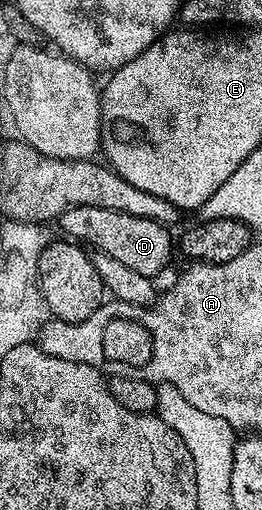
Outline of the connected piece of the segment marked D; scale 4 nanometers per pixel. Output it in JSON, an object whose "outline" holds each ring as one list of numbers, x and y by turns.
{"outline":[[76,206,67,208,61,213,59,219,62,235,76,240,81,244,88,244,94,251,101,251,107,256,113,256,122,264,127,264,132,271,139,272,140,275,149,279,156,279,156,274,161,274,165,270,165,265,169,262,169,257,175,254,175,238,171,233,170,227,165,226,162,222,147,220,143,216,131,216,127,212,111,212,107,208,95,208,94,206]]}

